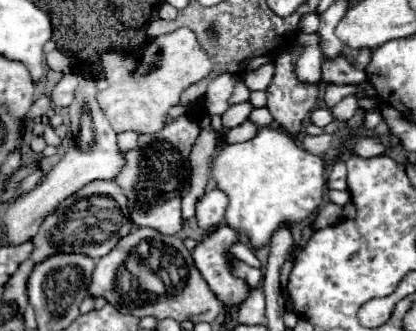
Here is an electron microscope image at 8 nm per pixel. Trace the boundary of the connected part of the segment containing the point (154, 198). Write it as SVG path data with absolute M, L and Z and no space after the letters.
M183 114L171 120L157 134L141 134L137 148L125 154L127 164L115 178L129 198L129 216L135 226L149 226L161 234L177 234L181 222L181 194L189 186L191 166L189 152L199 136L199 124L193 116Z

